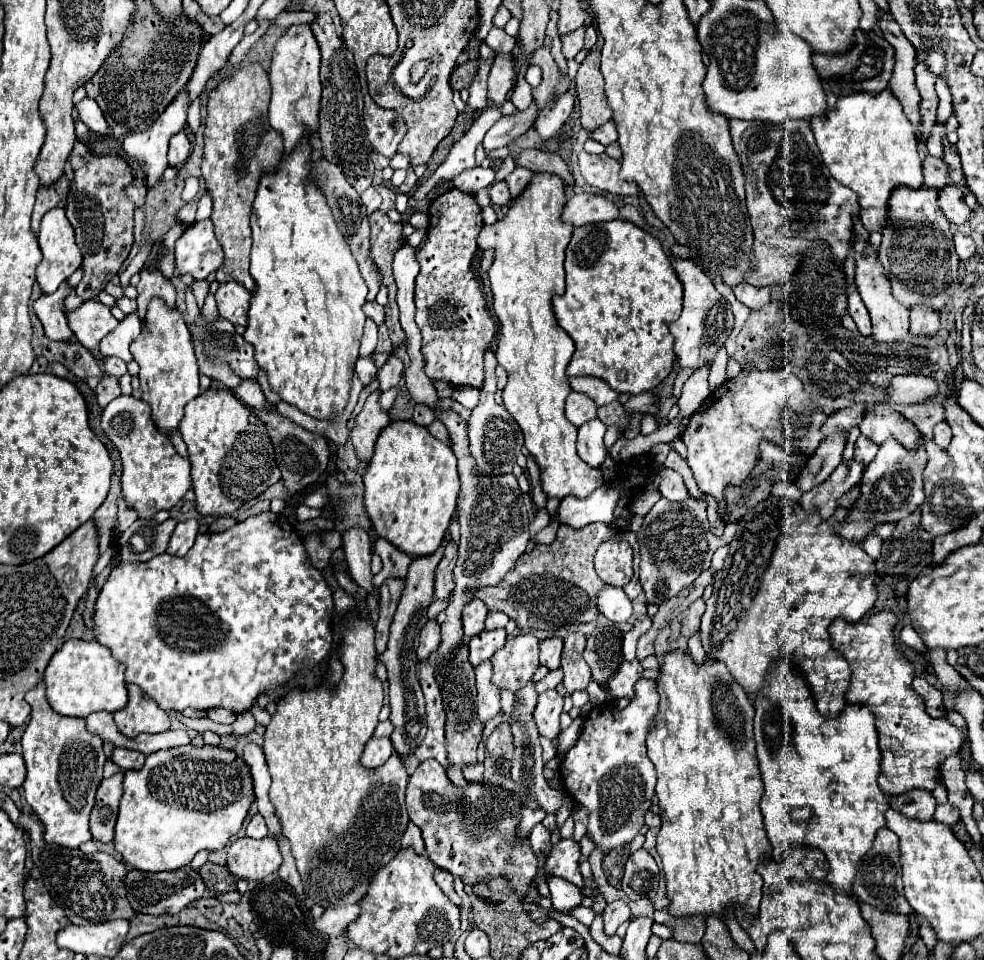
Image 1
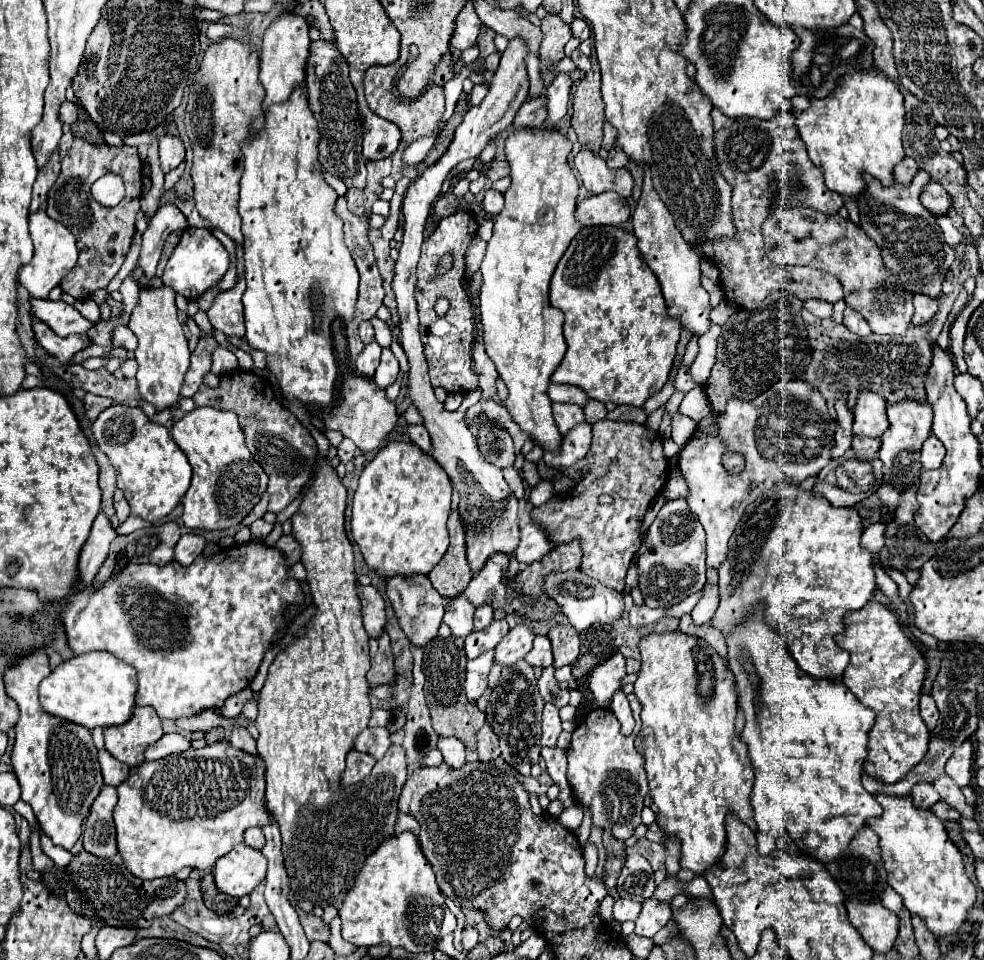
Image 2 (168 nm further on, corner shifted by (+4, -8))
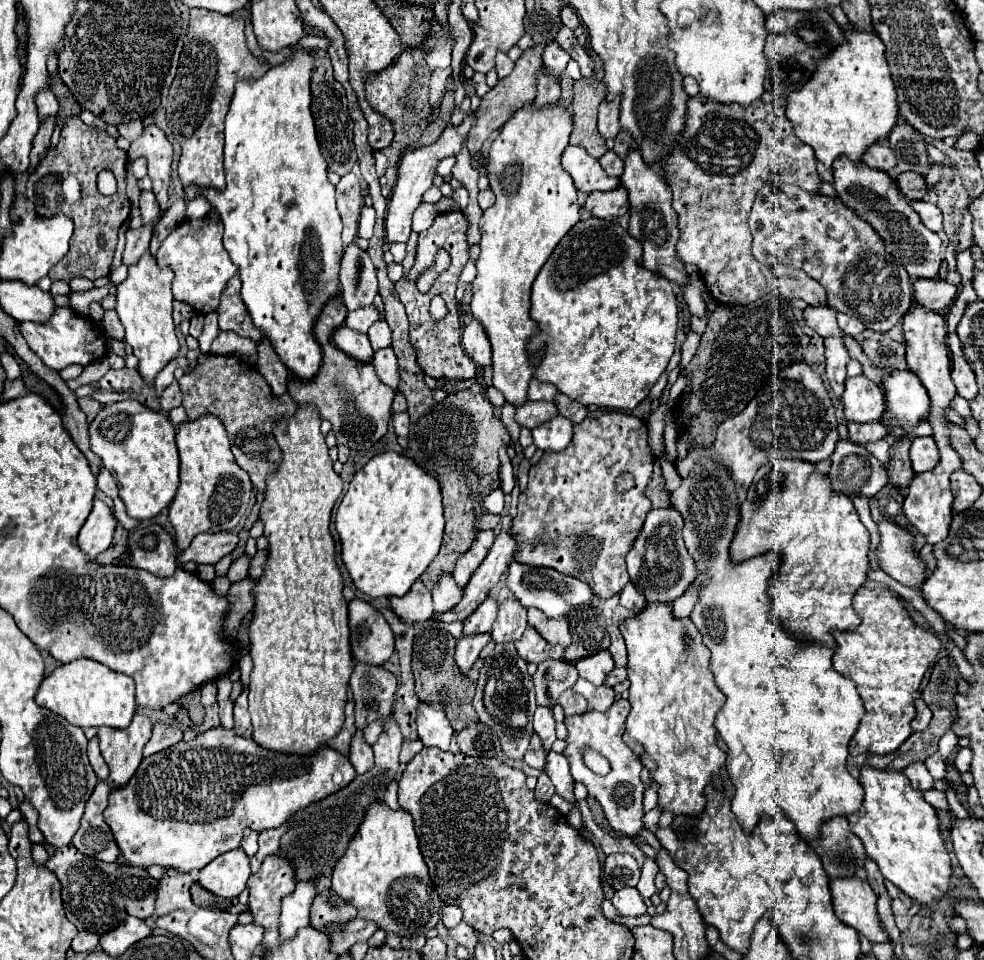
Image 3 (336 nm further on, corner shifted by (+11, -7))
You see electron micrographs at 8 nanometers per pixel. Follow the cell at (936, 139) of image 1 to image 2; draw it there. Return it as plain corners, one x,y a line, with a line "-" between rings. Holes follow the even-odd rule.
917,173
911,185
893,185
883,187
873,177
867,177
867,191
857,201
861,213
861,227
871,237
885,261
885,267
895,273
899,281
909,281
911,293
927,293
927,297
941,297
941,285
949,267
955,261
955,251
943,241
939,233
937,217
921,205
921,191
927,187
927,173

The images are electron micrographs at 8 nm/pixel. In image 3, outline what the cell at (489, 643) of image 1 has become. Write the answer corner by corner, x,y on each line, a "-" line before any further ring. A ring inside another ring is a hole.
488,596
478,608
476,612
472,612
472,616
468,616
468,620
464,620
464,636
470,634
484,634
492,630
492,624
496,620
496,612
498,612
498,602
494,600
494,596

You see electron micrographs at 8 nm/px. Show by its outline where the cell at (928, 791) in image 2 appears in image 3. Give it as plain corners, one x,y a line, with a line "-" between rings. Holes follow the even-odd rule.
922,762
910,764
910,766
904,770
904,774
906,774
908,780
912,782
912,786
914,786
916,790
920,790
920,792
926,792
926,790
930,790
930,788
934,786
932,776
930,776
926,764
922,764

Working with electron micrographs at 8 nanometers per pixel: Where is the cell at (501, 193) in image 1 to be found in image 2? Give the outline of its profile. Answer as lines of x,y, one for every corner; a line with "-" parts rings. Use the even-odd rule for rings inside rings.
489,189
483,197
483,209
489,213
489,215
497,215
501,209
503,209
503,193
495,191
495,189

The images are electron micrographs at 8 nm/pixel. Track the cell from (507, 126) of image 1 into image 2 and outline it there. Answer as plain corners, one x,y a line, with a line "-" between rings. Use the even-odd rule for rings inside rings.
545,97
539,99
529,99
521,105
521,109
515,115
513,127
515,129
541,129
543,121
545,121

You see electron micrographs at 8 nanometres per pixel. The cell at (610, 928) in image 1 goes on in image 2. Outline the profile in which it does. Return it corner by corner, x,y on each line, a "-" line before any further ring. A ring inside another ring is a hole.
617,899
613,905
613,919
617,923
623,921
635,921
641,913
641,903
635,901
627,901
627,899

